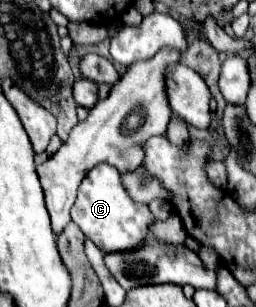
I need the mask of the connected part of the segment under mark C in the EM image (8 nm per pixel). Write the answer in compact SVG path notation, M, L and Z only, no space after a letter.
M100 163L90 169L78 189L78 199L72 207L72 221L82 229L82 233L96 243L102 253L128 253L138 249L152 233L148 225L154 223L154 217L146 205L134 203L120 181L116 167Z

